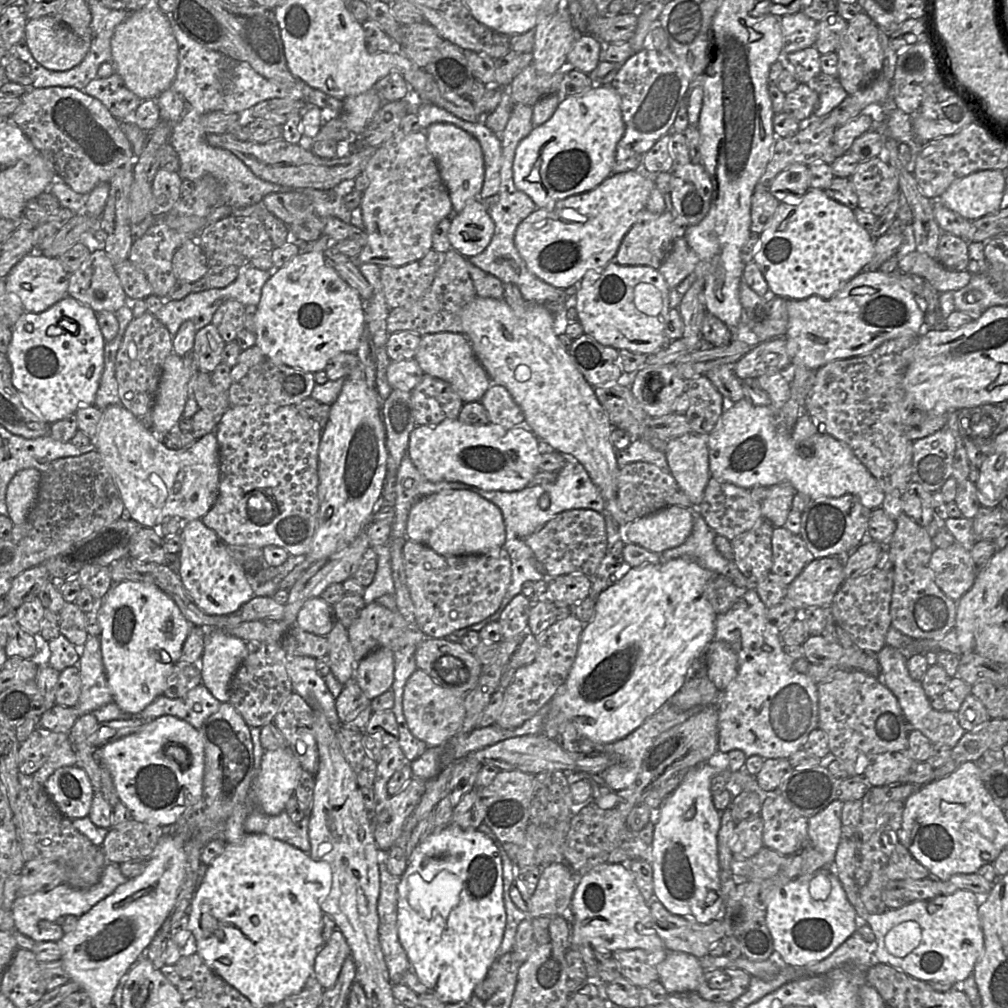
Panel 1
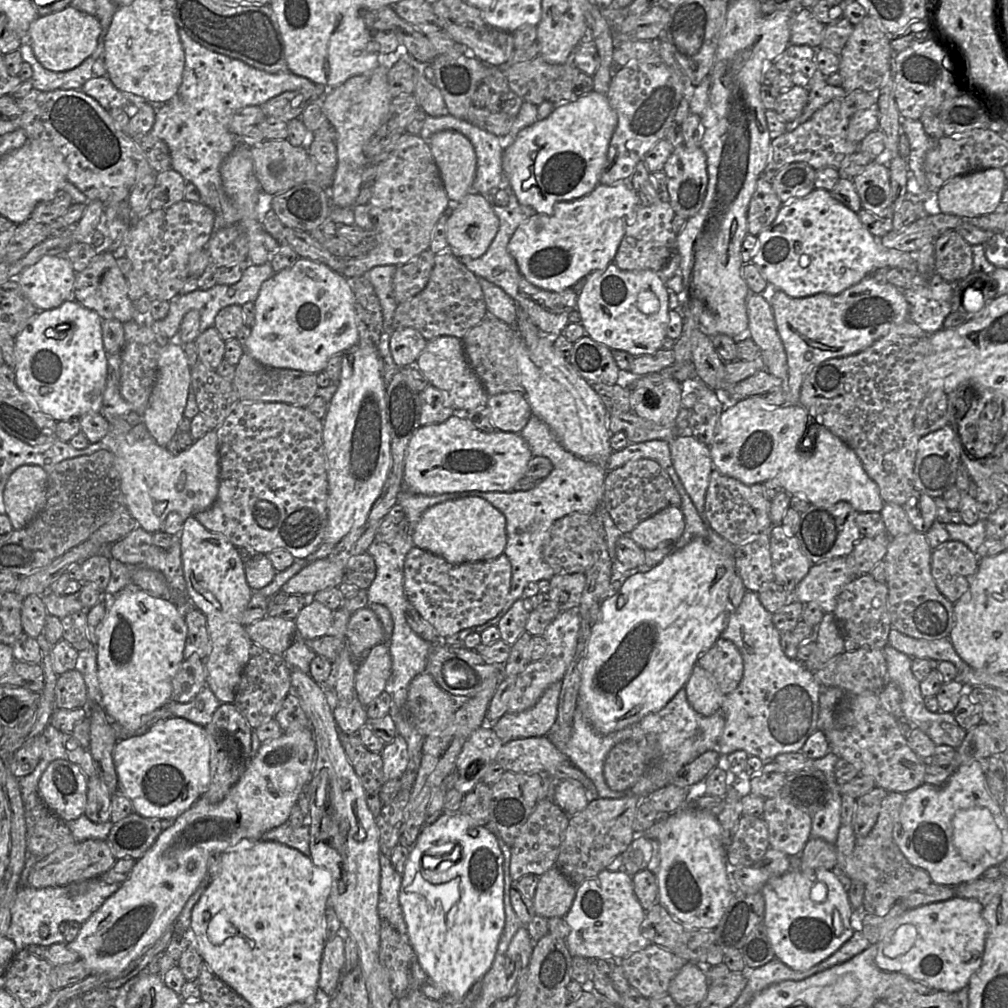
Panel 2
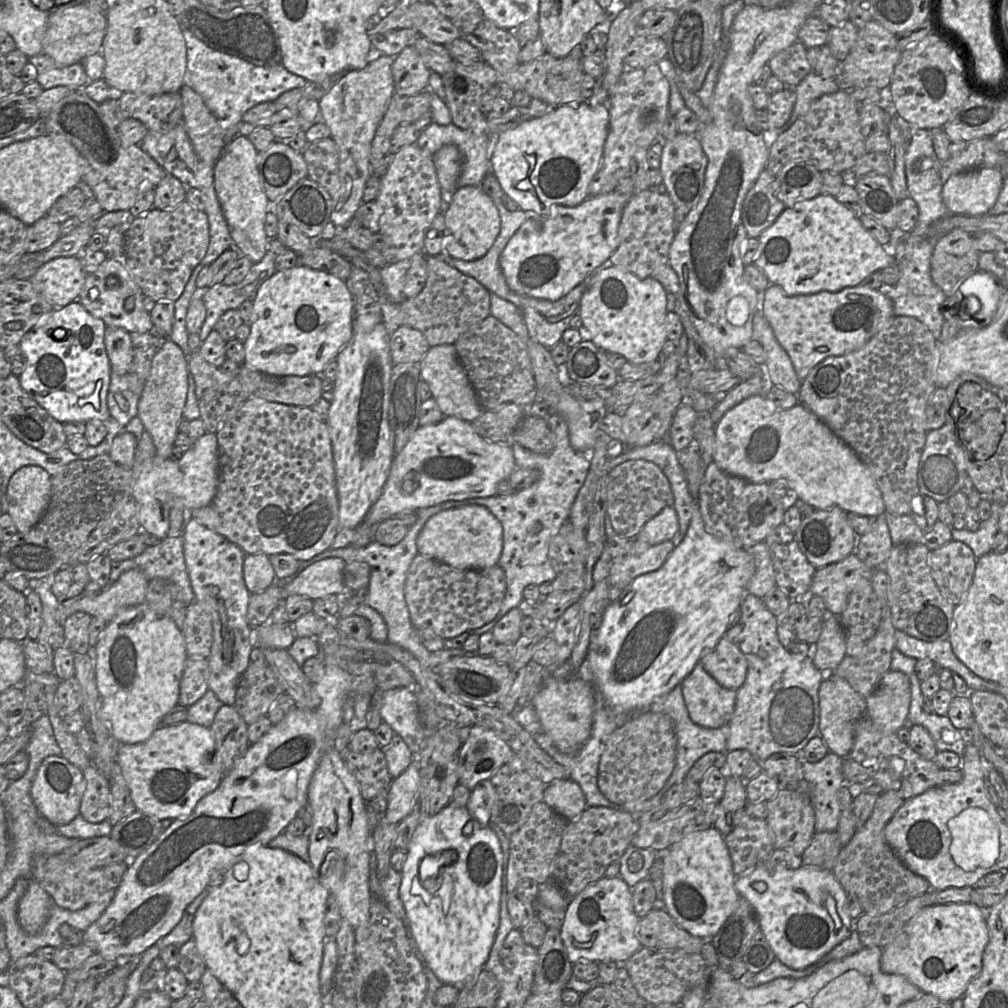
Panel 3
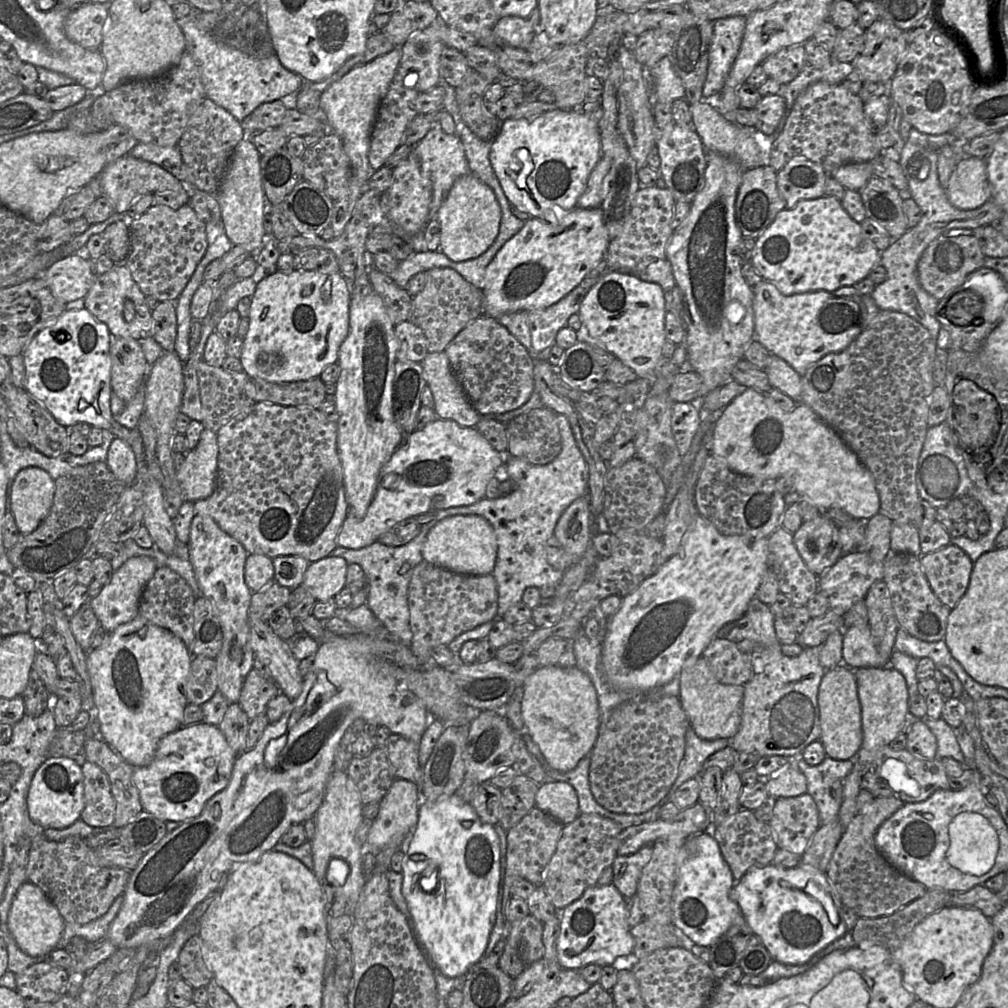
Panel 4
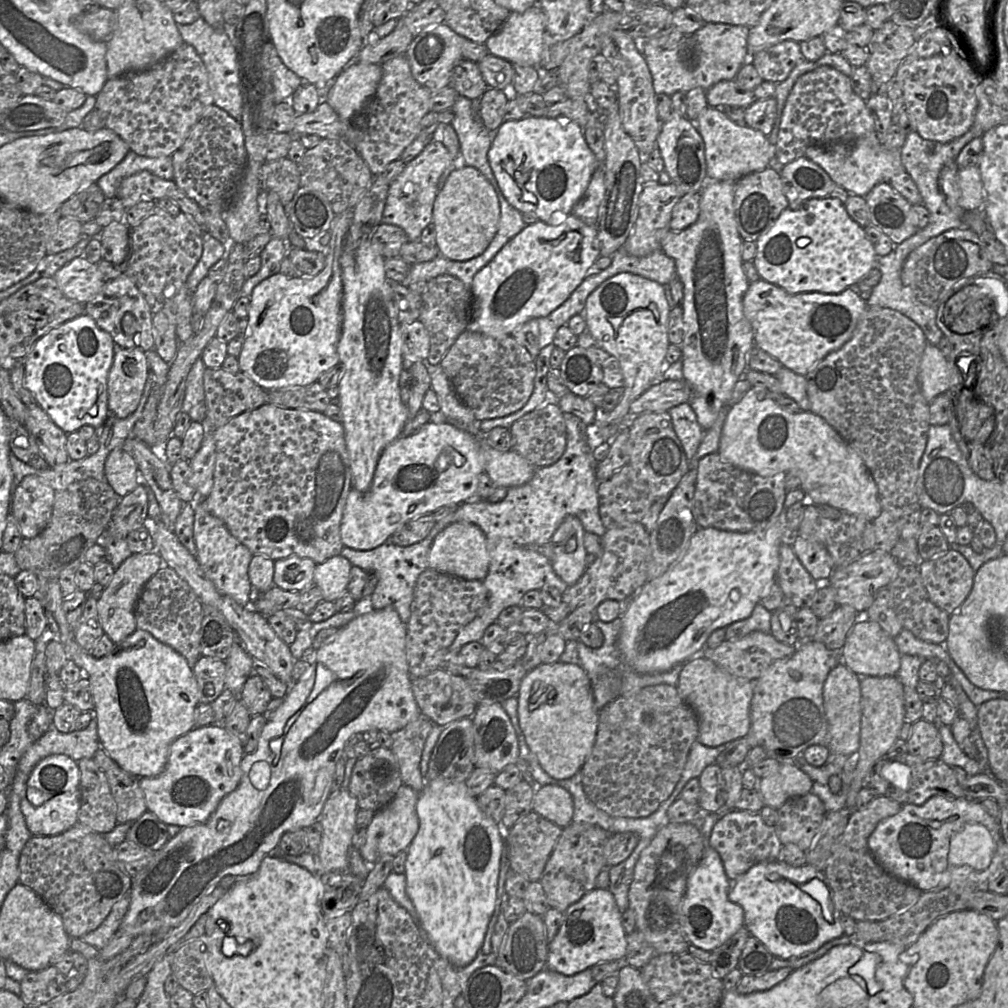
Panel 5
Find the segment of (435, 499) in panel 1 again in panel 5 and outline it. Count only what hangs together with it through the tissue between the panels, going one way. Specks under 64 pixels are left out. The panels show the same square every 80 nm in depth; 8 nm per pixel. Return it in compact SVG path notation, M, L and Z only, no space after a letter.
M456 522L447 526L434 538L428 553L429 567L465 580L483 580L487 573L490 557L486 537L482 530L468 522Z

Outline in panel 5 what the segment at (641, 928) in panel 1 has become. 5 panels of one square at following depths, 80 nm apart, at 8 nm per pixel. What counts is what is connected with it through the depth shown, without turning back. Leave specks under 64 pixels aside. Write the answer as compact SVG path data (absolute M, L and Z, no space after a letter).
M594 888L585 894L564 911L560 929L548 946L547 968L563 975L575 975L600 962L624 960L627 953L627 935L623 931L621 916L609 889Z

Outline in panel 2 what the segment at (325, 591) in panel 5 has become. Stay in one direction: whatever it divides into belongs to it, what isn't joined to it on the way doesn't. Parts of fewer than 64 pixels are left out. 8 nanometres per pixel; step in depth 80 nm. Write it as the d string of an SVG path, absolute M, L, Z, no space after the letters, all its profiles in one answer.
M329 558L318 559L306 564L282 586L281 591L313 596L321 590L339 587L344 581L344 570L345 568Z

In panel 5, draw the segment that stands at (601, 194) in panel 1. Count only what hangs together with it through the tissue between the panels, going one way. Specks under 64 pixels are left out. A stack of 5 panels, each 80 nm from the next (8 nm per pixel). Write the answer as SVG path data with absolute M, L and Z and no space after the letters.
M574 215L557 225L542 221L526 225L473 278L471 285L472 310L468 329L497 339L513 336L513 332L531 319L546 317L560 307L583 282L588 269L600 257L596 226L591 226Z

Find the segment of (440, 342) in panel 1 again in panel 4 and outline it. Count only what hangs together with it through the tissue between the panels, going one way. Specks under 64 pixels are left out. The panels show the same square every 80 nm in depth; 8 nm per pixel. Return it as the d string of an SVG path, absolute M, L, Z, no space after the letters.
M445 351L428 353L419 363L432 391L438 419L452 420L463 427L475 427L482 416L455 378Z

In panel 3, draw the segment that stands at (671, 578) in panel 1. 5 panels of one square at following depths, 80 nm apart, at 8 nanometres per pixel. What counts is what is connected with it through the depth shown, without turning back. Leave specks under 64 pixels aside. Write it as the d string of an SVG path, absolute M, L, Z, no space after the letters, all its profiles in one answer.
M694 498L694 508L687 532L682 540L675 545L665 562L657 570L636 577L630 585L622 590L620 596L615 601L610 602L606 606L600 628L595 633L592 633L591 630L588 659L599 690L610 707L617 713L632 713L631 716L634 716L641 712L643 708L651 705L655 700L668 694L677 685L681 685L684 678L699 663L704 653L715 648L718 641L725 635L725 632L730 626L739 620L740 606L743 601L743 595L746 592L746 585L755 570L754 558L746 548L737 547L706 531L699 504L697 499Z

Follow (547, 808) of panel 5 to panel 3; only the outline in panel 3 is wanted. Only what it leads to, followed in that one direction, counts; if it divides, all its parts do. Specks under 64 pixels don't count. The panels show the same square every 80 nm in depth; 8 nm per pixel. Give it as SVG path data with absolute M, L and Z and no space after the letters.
M570 778L553 780L546 785L543 801L568 821L578 818L587 808L580 785Z

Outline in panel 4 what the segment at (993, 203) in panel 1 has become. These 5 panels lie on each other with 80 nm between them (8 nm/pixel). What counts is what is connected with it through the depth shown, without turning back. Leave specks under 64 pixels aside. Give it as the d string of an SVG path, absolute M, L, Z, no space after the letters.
M962 157L958 161L945 190L953 206L972 210L991 199L986 167L986 160L978 157Z

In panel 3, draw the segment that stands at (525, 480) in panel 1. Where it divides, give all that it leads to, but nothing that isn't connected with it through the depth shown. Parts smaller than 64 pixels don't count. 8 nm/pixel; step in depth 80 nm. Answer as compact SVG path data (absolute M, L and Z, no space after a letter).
M446 416L436 424L420 426L405 447L394 456L383 491L369 509L362 523L378 526L382 521L401 512L416 512L446 501L490 497L497 494L497 487L516 469L512 446L494 443L481 437L471 423L454 416Z

